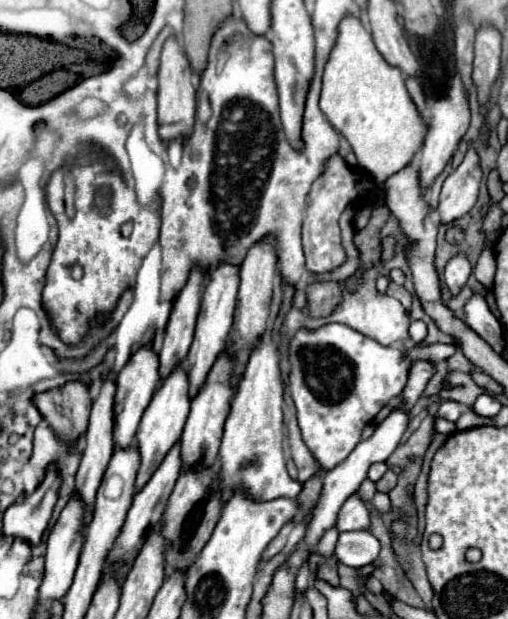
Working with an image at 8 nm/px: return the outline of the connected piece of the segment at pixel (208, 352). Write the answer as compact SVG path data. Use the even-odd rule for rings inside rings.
M221 265L209 273L209 281L207 281L205 291L203 291L201 311L197 317L195 339L193 339L193 345L191 345L189 355L185 359L185 371L189 377L191 399L199 393L199 389L203 387L203 383L207 379L207 373L211 371L213 363L217 361L217 357L221 355L221 351L227 345L231 323L233 323L233 311L235 311L235 303L237 303L237 289L239 289L239 267Z

